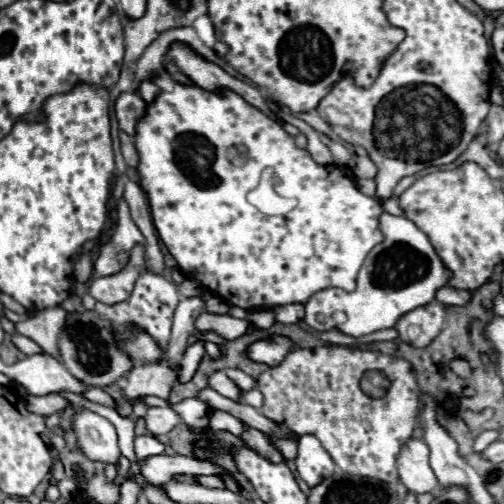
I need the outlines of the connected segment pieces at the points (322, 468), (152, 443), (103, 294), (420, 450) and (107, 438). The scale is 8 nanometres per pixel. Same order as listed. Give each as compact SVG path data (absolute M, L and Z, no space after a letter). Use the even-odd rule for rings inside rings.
M309 434L299 438L299 452L297 452L295 468L297 468L297 474L301 474L301 478L307 484L321 484L321 480L329 476L327 470L331 470L331 474L335 472L335 464L331 456L325 452L321 442Z
M145 434L145 436L135 438L135 454L139 460L145 460L145 458L161 454L161 452L163 452L163 444L153 434Z
M137 244L131 250L129 264L115 276L93 280L91 288L89 288L89 294L95 300L105 302L105 304L117 304L121 300L127 300L131 290L133 290L133 284L135 284L139 272L143 270L143 266L145 266L145 250L143 250L141 244Z
M411 438L401 448L397 458L397 472L403 486L415 496L433 492L439 486L439 480L429 466L429 448L423 440Z
M81 408L73 418L73 430L81 450L91 460L117 464L121 452L117 446L117 432L109 420Z

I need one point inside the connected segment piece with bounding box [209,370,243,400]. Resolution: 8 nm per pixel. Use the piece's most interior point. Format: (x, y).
(219, 381)

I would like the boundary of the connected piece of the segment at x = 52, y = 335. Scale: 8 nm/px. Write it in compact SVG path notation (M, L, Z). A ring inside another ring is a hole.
M49 308L49 310L37 312L35 316L25 318L15 326L19 334L35 340L45 354L59 358L57 338L59 338L59 332L63 330L63 324L67 324L67 316L69 312L63 308Z

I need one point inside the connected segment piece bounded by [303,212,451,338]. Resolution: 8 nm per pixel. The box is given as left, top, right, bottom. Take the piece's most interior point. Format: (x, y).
(403, 272)

